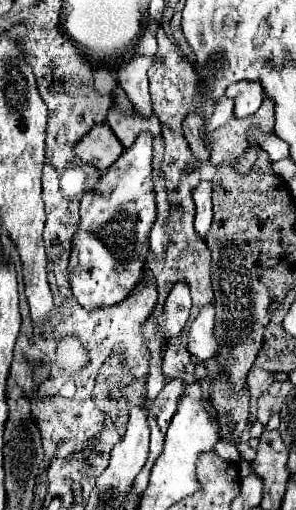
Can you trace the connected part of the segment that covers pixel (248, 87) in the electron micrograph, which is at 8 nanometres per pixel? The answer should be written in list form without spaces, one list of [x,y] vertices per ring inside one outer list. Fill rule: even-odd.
[[[235,82],[227,88],[227,96],[235,100],[235,116],[245,118],[259,110],[263,102],[263,86],[255,82]]]

